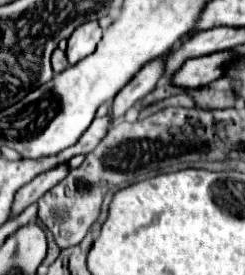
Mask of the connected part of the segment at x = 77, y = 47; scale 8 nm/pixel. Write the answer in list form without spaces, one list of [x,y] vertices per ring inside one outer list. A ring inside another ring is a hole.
[[[97,21],[79,25],[79,29],[75,29],[75,33],[69,37],[69,45],[65,51],[69,65],[75,65],[77,61],[81,61],[89,53],[93,53],[99,39],[101,39],[101,27],[97,25]]]

